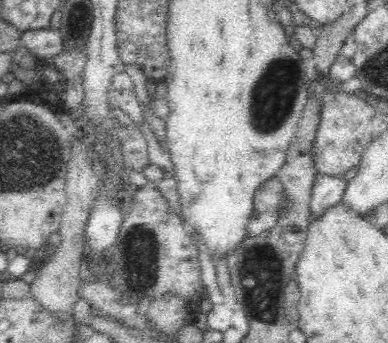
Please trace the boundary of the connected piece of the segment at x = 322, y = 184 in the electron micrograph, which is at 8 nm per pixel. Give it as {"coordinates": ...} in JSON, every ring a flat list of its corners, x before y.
{"coordinates":[[318,175,309,203,309,215,312,215,312,219,321,218,331,207,339,204,344,198,346,186,348,182,343,176]]}

